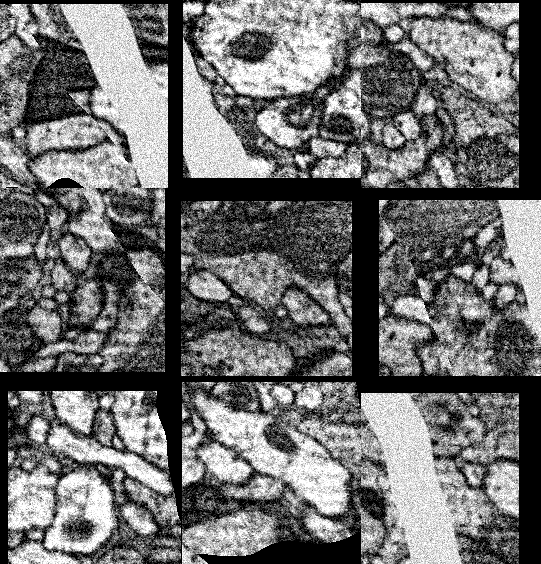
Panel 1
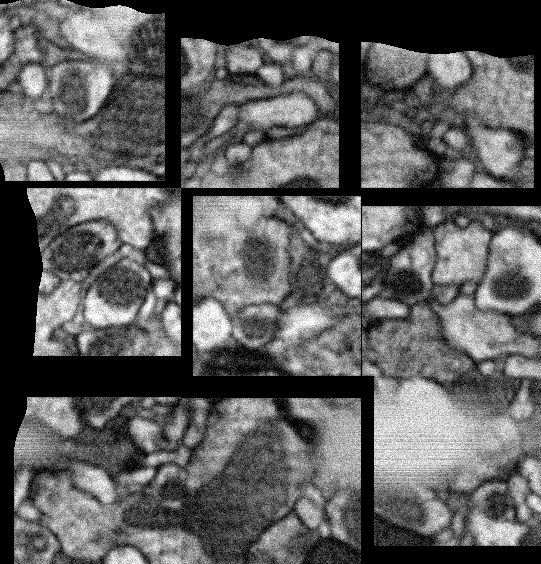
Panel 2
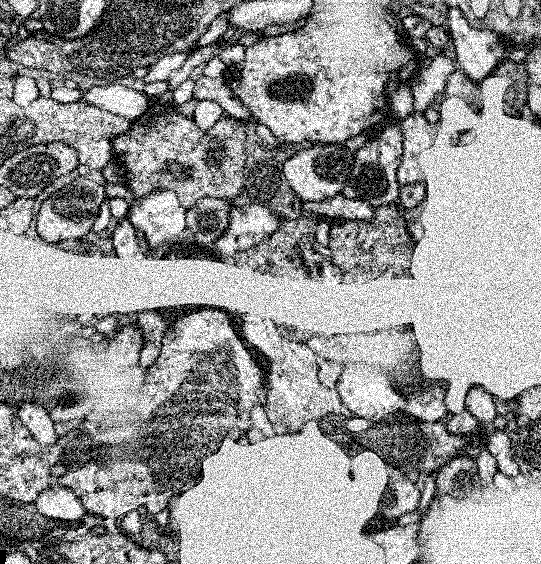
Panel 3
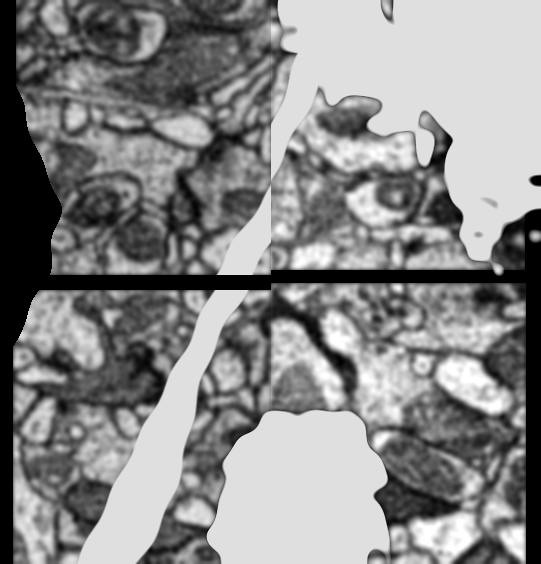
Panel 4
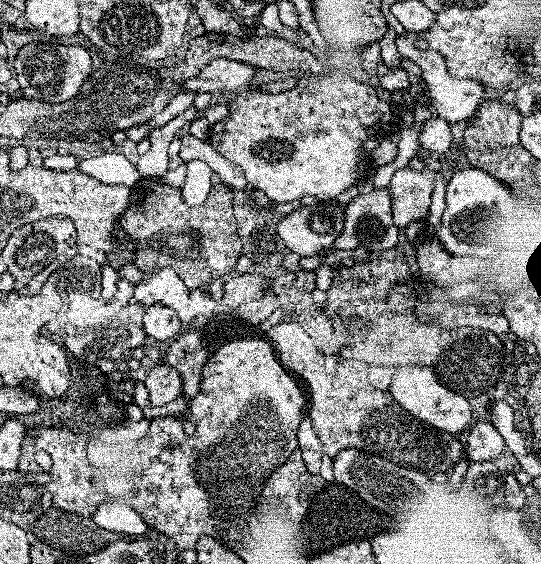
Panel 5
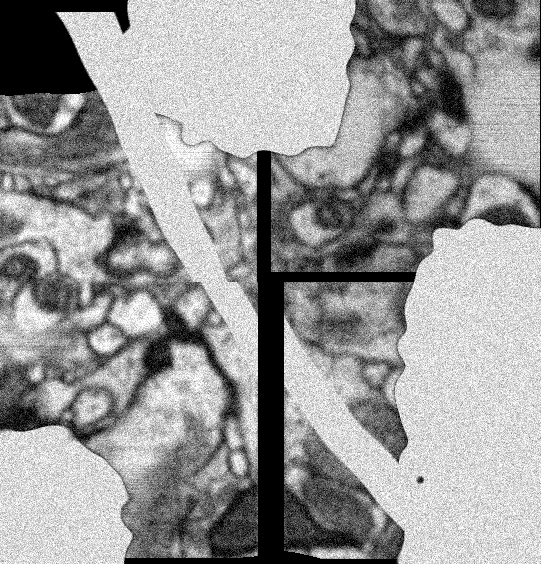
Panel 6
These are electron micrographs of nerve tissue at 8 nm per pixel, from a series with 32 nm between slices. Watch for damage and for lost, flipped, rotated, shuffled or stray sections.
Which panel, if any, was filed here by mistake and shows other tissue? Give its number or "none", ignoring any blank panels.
none

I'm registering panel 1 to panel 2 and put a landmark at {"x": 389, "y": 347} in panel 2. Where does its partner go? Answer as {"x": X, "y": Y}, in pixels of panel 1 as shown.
{"x": 491, "y": 399}

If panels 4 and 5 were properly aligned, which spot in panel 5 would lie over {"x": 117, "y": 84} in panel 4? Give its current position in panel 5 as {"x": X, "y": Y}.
{"x": 49, "y": 126}

